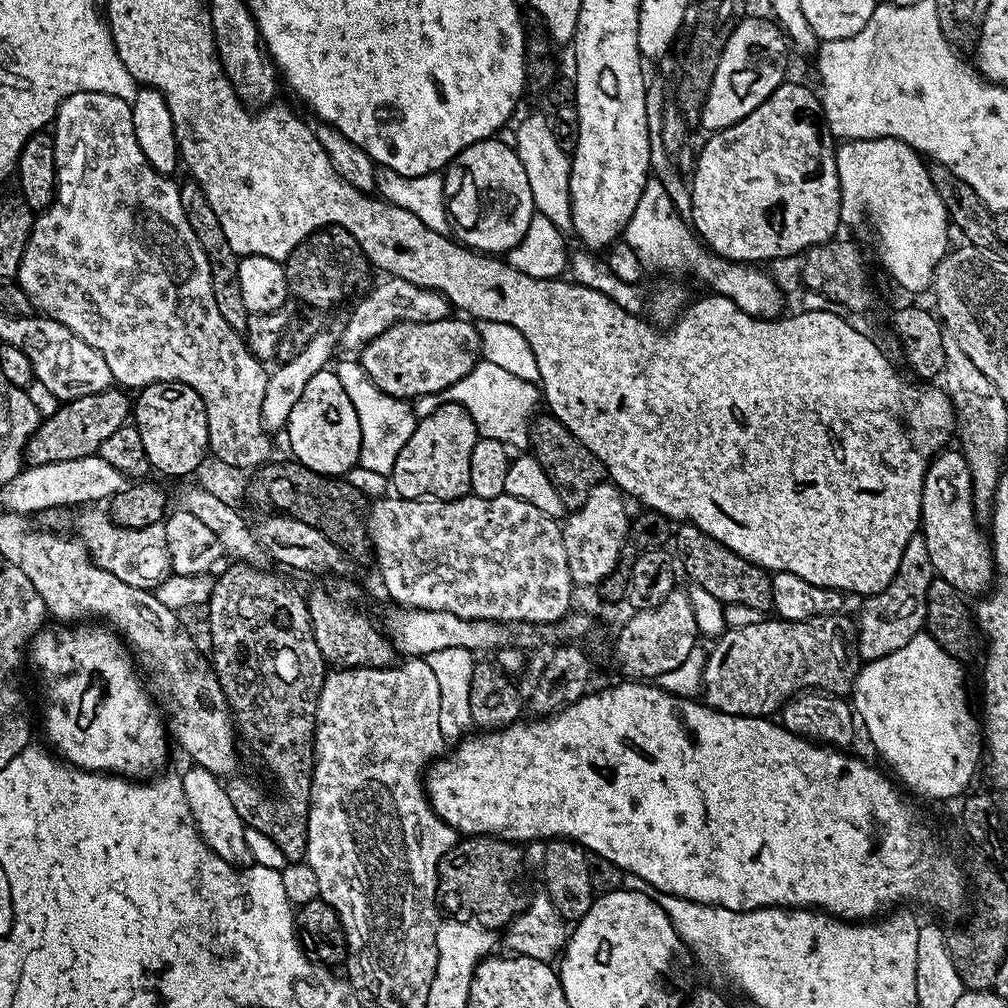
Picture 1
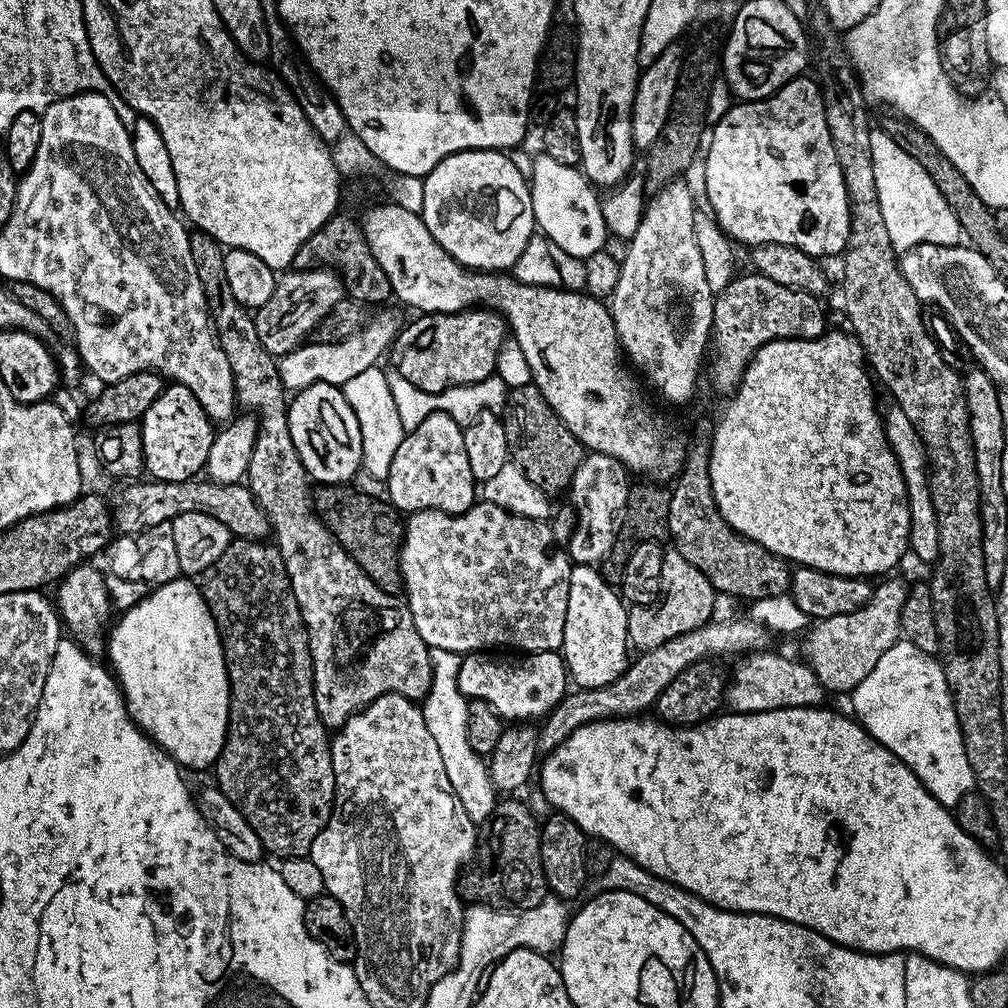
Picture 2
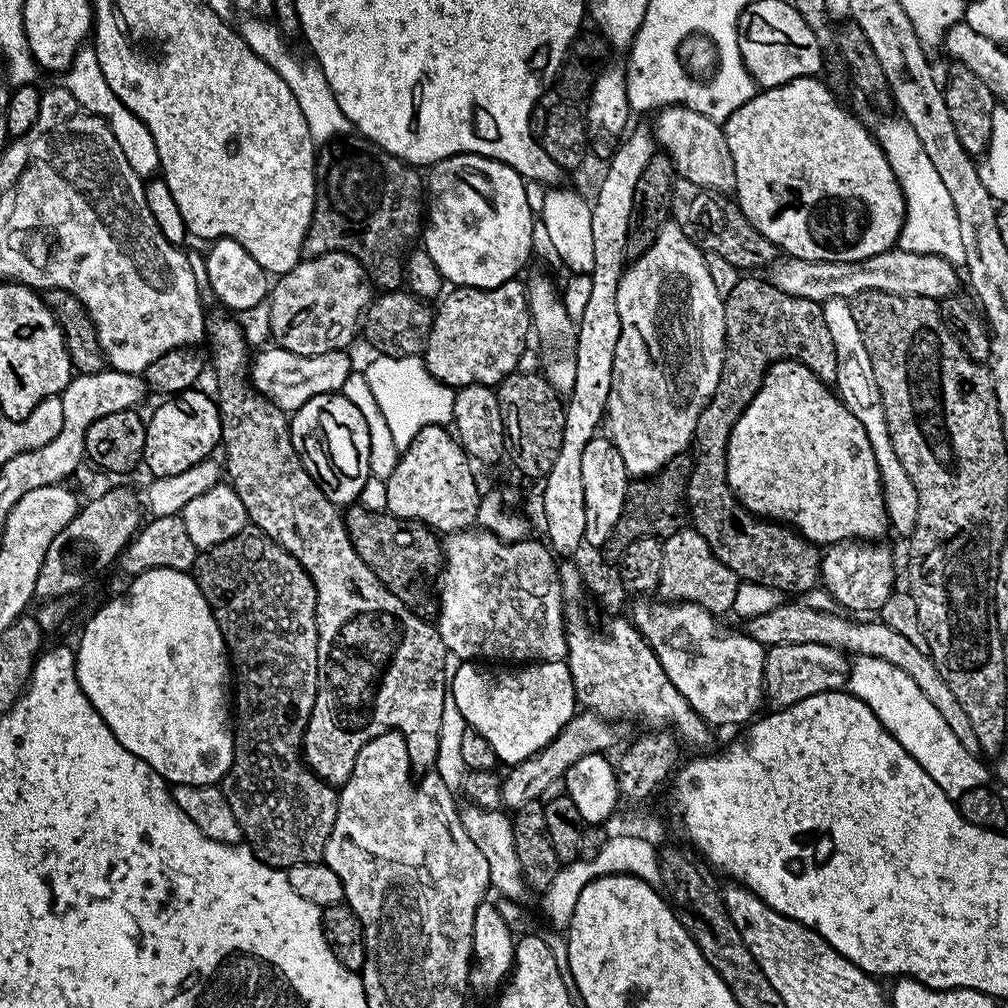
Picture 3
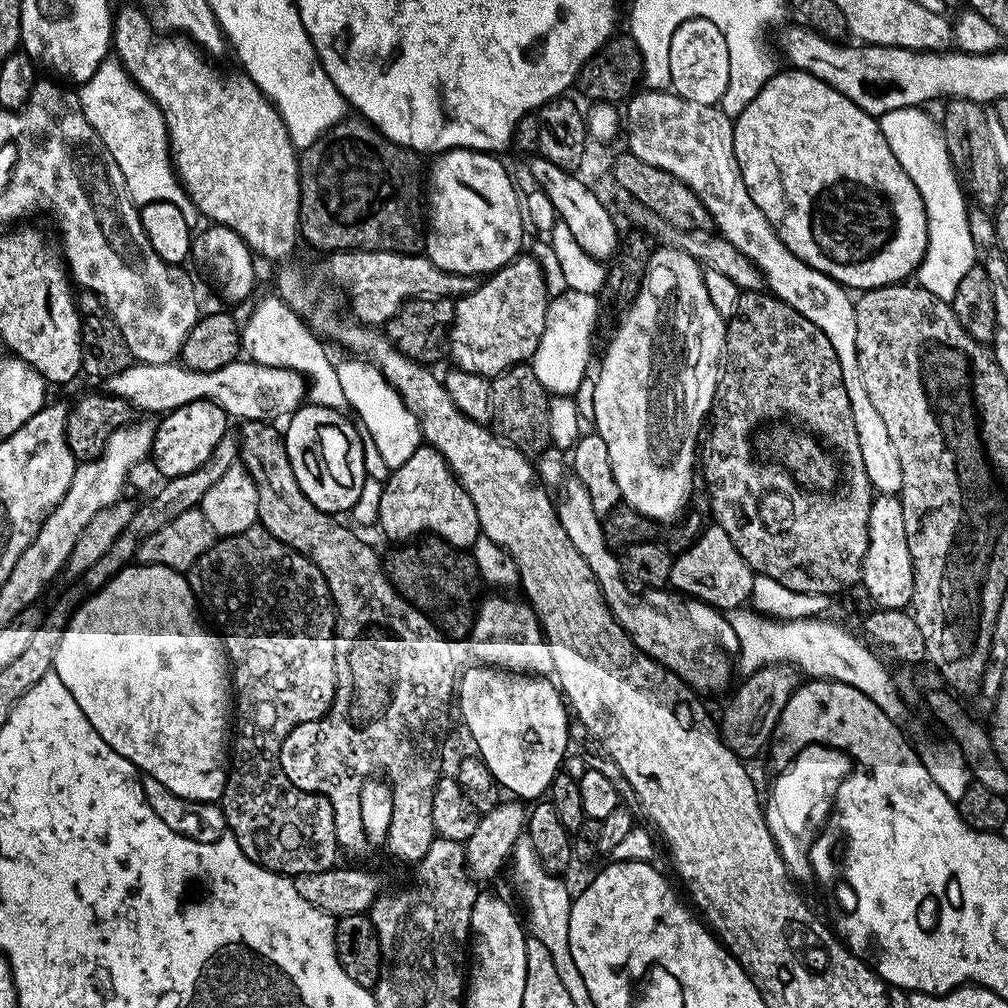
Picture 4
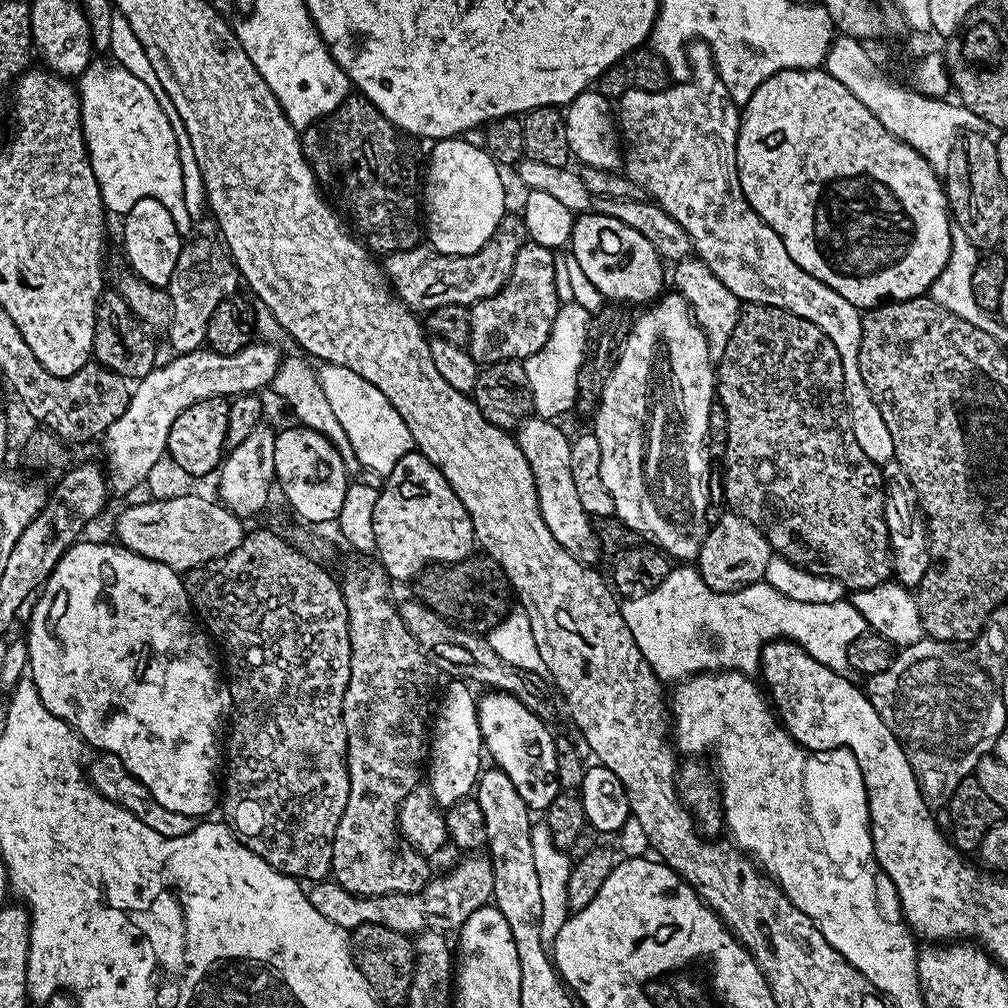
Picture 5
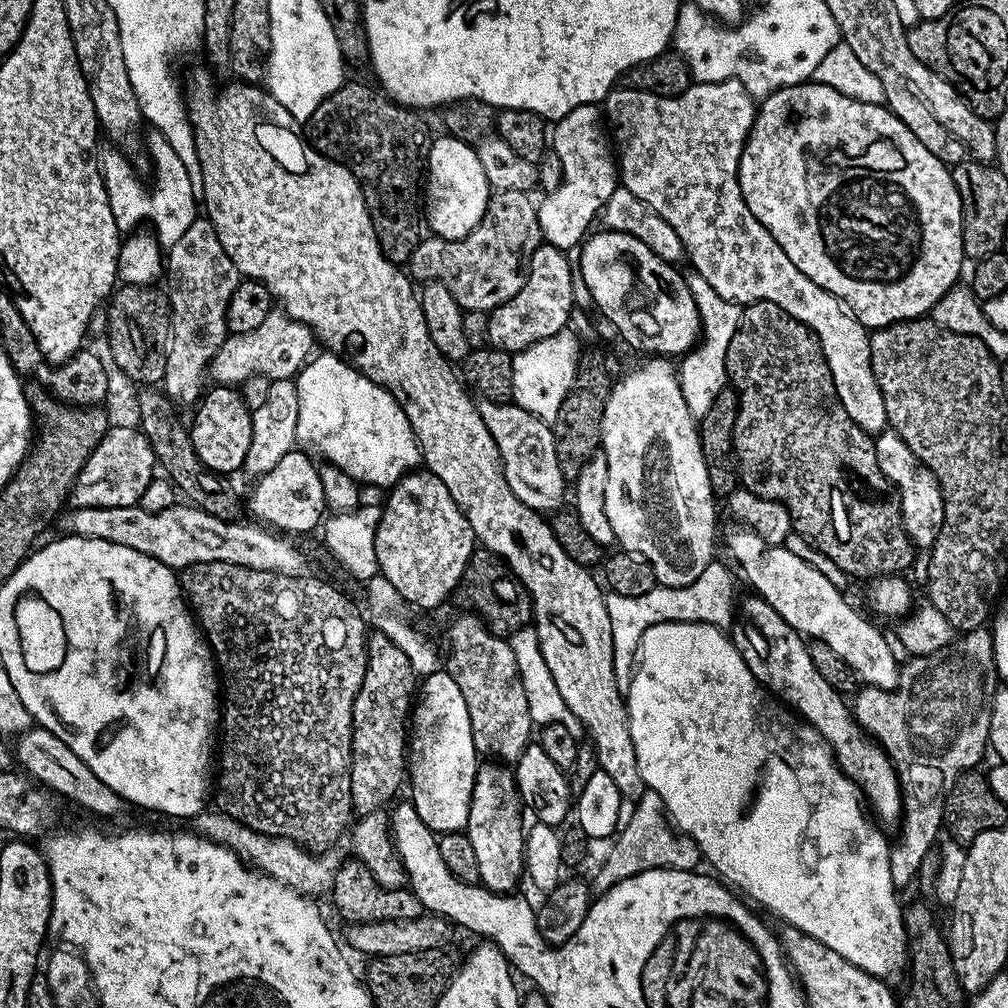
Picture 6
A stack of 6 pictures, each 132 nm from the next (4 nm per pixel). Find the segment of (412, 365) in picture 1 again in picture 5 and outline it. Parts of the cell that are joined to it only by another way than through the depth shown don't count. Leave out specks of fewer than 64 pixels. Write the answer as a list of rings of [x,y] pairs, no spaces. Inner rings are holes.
[[[524,244],[518,250],[518,258],[514,258],[514,270],[510,270],[506,286],[498,294],[471,305],[467,349],[477,364],[487,366],[503,360],[523,362],[546,346],[561,306],[555,289],[555,256],[556,252],[546,246]]]

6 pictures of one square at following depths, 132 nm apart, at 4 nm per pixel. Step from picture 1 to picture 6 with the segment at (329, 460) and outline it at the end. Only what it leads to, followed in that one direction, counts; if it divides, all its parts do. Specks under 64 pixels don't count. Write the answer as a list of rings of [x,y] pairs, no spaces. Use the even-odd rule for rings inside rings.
[[[304,450],[287,452],[278,461],[278,466],[274,466],[274,470],[270,470],[253,483],[256,485],[252,488],[252,497],[249,500],[247,497],[246,508],[247,511],[249,508],[257,516],[255,519],[261,525],[267,526],[272,530],[279,530],[284,534],[290,534],[286,532],[308,532],[311,528],[319,529],[321,527],[322,517],[326,512],[326,501],[324,499],[324,491],[322,490],[322,478],[319,477],[317,465],[315,463],[312,464],[311,459],[313,460],[313,457]]]

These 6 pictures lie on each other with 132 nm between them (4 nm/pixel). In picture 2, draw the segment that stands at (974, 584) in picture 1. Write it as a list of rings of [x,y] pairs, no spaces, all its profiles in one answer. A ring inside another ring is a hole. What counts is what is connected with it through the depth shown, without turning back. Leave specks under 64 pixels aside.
[[[895,406],[889,408],[889,412],[883,413],[882,419],[888,445],[892,447],[892,452],[896,455],[896,461],[902,470],[902,478],[906,482],[906,490],[908,491],[908,505],[910,506],[908,547],[911,555],[916,555],[918,559],[925,560],[928,566],[932,566],[940,557],[940,531],[936,521],[936,511],[932,505],[932,495],[928,489],[929,469],[926,467],[928,455],[924,453],[924,443],[914,430],[910,418],[906,418],[906,414],[901,408]]]

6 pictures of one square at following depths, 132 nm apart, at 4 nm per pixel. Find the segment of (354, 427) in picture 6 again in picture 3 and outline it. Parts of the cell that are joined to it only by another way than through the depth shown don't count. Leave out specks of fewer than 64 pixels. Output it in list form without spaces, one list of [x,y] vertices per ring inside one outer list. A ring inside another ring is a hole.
[[[377,355],[374,360],[376,361],[369,368],[363,369],[363,373],[370,386],[370,394],[374,394],[374,402],[378,402],[378,410],[382,410],[382,418],[386,418],[386,426],[394,438],[397,453],[408,449],[410,442],[414,442],[418,430],[431,424],[445,426],[452,424],[455,391],[435,380],[419,355],[410,357]]]

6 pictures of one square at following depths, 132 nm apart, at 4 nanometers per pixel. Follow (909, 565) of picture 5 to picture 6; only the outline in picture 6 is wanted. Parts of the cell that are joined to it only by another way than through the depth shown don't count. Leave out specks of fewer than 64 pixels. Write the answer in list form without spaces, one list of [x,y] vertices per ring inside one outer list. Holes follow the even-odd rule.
[[[885,430],[875,437],[875,441],[878,466],[900,497],[902,526],[910,542],[917,549],[931,549],[944,521],[944,499],[938,478],[934,478],[934,474],[918,458],[918,454],[914,454],[914,450],[910,450],[910,446],[906,446],[906,442],[902,442],[902,438],[896,432]]]

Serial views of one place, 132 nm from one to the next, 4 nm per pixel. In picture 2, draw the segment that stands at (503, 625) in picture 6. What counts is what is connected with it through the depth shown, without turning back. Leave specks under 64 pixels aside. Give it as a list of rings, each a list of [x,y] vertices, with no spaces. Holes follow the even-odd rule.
[[[351,483],[321,484],[314,492],[314,510],[320,521],[336,535],[336,540],[358,562],[358,566],[386,594],[400,596],[404,579],[400,569],[400,547],[405,521],[387,499],[362,493]]]

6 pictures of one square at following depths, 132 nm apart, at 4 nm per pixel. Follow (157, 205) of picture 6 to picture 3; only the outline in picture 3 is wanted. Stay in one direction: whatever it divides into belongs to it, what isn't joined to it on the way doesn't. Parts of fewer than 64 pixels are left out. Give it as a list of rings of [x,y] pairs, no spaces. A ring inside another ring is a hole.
[[[84,46],[76,53],[73,58],[72,66],[65,71],[62,76],[63,87],[72,91],[74,98],[85,108],[87,112],[95,112],[102,116],[104,121],[110,126],[114,138],[118,138],[118,146],[122,146],[122,154],[126,154],[126,162],[141,178],[152,178],[157,175],[160,167],[158,158],[158,146],[154,146],[154,138],[150,134],[148,127],[140,121],[106,86],[106,78],[102,78],[102,66],[98,66],[98,54],[95,47]]]

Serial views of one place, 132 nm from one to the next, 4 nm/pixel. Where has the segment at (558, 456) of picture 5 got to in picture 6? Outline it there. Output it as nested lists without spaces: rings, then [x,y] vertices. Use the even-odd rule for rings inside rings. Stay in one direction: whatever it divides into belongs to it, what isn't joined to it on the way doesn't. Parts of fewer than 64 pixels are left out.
[[[481,399],[478,404],[482,422],[494,438],[500,451],[504,477],[514,494],[527,508],[541,514],[551,514],[561,507],[564,500],[566,481],[558,454],[554,450],[552,429],[539,416],[530,414],[515,402],[497,402]]]

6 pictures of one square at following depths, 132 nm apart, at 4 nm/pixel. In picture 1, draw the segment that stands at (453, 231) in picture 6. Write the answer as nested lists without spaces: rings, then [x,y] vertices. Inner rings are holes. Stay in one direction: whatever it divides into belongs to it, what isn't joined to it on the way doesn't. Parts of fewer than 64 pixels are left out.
[[[489,138],[466,146],[452,159],[443,178],[448,219],[455,239],[465,248],[485,254],[507,254],[522,242],[538,202],[532,196],[530,178],[526,178],[520,155],[511,143]]]

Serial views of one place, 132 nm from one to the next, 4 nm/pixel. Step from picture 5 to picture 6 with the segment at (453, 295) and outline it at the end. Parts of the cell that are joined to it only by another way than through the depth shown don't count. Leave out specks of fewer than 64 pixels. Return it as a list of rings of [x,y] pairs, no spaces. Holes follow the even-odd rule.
[[[518,190],[493,191],[491,198],[488,199],[488,209],[482,222],[478,222],[478,226],[474,226],[474,230],[470,230],[470,234],[457,240],[447,240],[435,234],[429,235],[429,240],[428,237],[421,239],[419,246],[414,250],[414,254],[408,259],[406,265],[411,279],[416,282],[435,282],[446,286],[446,290],[450,290],[450,294],[454,294],[458,306],[465,312],[484,311],[489,313],[498,306],[502,306],[502,302],[510,302],[510,298],[514,298],[514,294],[518,294],[518,290],[522,290],[528,277],[530,258],[534,254],[534,250],[538,250],[538,246],[542,243],[537,212],[538,204],[535,199],[532,201],[532,198],[529,193]]]

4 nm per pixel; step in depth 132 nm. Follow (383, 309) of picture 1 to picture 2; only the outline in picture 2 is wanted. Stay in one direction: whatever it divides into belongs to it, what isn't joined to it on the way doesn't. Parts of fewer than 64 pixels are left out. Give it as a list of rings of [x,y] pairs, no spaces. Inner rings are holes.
[[[380,310],[376,317],[369,319],[359,332],[345,340],[333,344],[315,344],[305,342],[293,352],[279,357],[278,367],[280,369],[280,381],[285,389],[299,390],[309,388],[312,384],[335,384],[342,386],[350,382],[350,378],[362,374],[362,370],[370,370],[381,363],[380,355],[387,353],[396,337],[400,334],[402,320],[399,320],[392,312]]]

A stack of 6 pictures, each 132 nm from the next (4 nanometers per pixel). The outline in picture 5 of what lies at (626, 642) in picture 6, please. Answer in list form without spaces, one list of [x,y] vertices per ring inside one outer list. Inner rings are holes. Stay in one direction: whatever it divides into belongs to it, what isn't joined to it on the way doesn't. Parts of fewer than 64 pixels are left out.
[[[695,566],[673,567],[666,574],[662,586],[654,586],[654,590],[646,594],[625,599],[622,611],[638,650],[642,650],[642,658],[646,658],[652,673],[661,682],[679,682],[702,672],[755,673],[760,667],[760,655],[765,645],[778,639],[791,640],[810,654],[810,658],[822,662],[822,666],[844,674],[849,671],[848,648],[852,645],[853,635],[863,633],[866,628],[862,614],[858,614],[847,599],[838,602],[794,602],[794,598],[778,594],[774,586],[763,582],[736,592],[719,592],[706,586],[700,577],[700,569]]]

